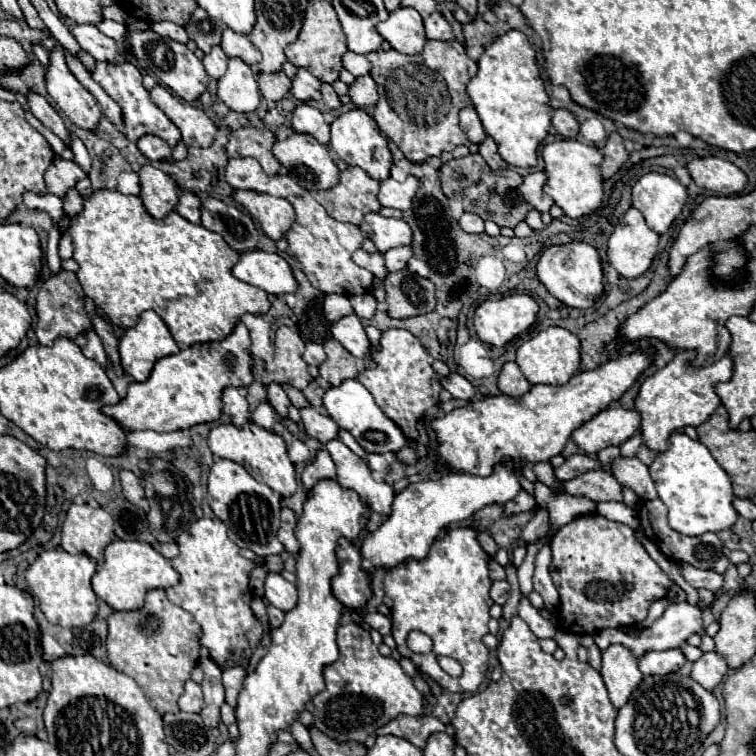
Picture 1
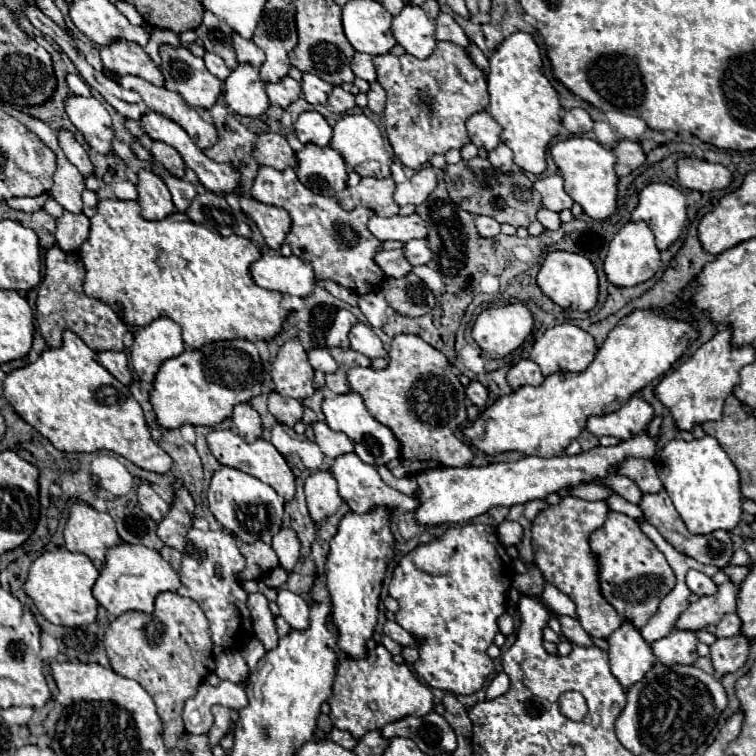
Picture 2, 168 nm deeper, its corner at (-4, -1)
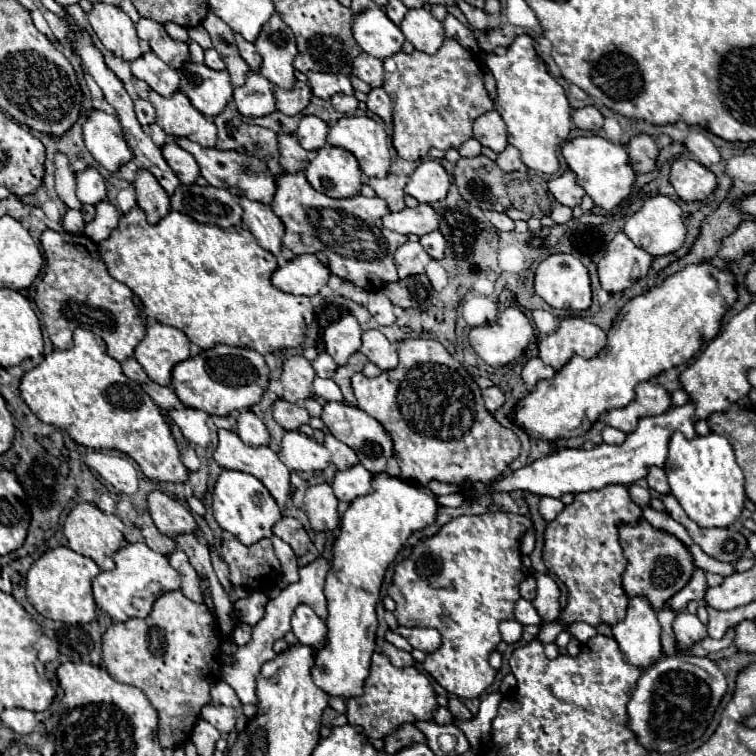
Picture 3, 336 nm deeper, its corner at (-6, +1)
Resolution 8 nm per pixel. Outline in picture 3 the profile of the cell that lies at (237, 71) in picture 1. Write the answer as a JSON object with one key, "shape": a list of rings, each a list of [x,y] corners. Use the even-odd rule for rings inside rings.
{"shape":[[[249,72],[247,82],[233,90],[233,100],[241,116],[267,116],[277,110],[273,98],[273,84],[257,72]]]}

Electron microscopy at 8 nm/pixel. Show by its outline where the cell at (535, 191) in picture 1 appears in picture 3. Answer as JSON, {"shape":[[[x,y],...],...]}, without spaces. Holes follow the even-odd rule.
{"shape":[[[569,170],[557,178],[553,178],[549,182],[549,190],[553,192],[553,196],[565,204],[565,206],[579,206],[581,204],[581,198],[585,196],[585,190],[577,184],[577,176]]]}

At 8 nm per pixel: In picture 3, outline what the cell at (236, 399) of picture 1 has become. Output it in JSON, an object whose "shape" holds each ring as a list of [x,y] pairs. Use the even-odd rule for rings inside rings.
{"shape":[[[243,410],[237,418],[237,436],[247,444],[247,446],[267,446],[269,444],[269,430],[265,424],[251,412]]]}

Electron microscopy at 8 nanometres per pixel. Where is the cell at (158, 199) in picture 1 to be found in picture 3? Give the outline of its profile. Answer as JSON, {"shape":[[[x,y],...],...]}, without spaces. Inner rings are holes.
{"shape":[[[137,170],[135,176],[135,196],[137,206],[145,212],[149,224],[157,224],[169,210],[169,194],[157,182],[157,178],[149,170]]]}

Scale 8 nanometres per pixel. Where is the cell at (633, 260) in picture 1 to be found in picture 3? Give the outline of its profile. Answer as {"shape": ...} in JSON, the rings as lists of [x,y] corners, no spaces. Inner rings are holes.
{"shape":[[[619,232],[611,240],[605,256],[597,264],[601,288],[607,290],[609,294],[623,292],[649,272],[651,262],[653,262],[651,254],[639,250],[623,232]]]}

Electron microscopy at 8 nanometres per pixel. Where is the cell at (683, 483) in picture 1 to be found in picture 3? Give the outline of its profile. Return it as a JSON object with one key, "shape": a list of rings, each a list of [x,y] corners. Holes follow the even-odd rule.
{"shape":[[[675,432],[669,442],[669,456],[665,462],[671,494],[679,500],[691,520],[703,528],[727,528],[743,510],[745,502],[745,476],[735,462],[733,446],[727,438],[711,432],[707,436],[695,436],[687,440],[681,432]]]}

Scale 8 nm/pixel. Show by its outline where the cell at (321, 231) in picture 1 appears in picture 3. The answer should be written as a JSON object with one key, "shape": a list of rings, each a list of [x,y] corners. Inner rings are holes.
{"shape":[[[303,172],[283,174],[277,182],[273,212],[285,226],[283,246],[295,256],[323,252],[335,276],[369,292],[381,290],[383,284],[399,280],[393,254],[407,242],[407,236],[391,232],[381,224],[381,218],[389,212],[387,202],[381,198],[365,198],[359,194],[355,198],[333,200],[307,184]]]}

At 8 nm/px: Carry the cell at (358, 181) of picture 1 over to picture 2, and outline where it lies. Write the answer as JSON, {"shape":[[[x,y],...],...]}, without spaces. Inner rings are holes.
{"shape":[[[365,176],[357,186],[347,186],[345,190],[337,192],[337,200],[345,210],[365,206],[377,216],[395,216],[399,206],[393,202],[393,188],[395,182],[391,178]]]}

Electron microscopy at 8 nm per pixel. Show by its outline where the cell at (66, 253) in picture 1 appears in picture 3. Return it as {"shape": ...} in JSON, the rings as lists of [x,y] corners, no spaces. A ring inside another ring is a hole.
{"shape":[[[67,210],[61,224],[63,224],[63,230],[71,232],[71,234],[83,234],[83,228],[85,228],[83,214],[79,210]]]}

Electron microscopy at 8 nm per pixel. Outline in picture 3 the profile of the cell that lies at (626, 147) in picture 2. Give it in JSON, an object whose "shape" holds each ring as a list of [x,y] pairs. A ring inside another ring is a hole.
{"shape":[[[649,134],[633,136],[627,144],[627,152],[629,152],[631,160],[635,162],[637,172],[653,172],[655,170],[659,148],[657,148],[653,136],[649,136]]]}

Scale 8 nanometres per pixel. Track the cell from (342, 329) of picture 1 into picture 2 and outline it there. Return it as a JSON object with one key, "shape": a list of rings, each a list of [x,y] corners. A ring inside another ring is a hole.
{"shape":[[[355,324],[349,332],[349,342],[355,352],[365,354],[367,358],[387,358],[387,350],[379,336],[373,332],[371,326],[367,324]]]}

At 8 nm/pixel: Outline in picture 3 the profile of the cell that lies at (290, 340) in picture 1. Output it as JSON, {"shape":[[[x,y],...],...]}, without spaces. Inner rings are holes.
{"shape":[[[291,356],[283,362],[281,382],[287,390],[291,390],[299,400],[311,398],[311,384],[313,384],[315,372],[311,368],[311,362],[303,356]]]}

